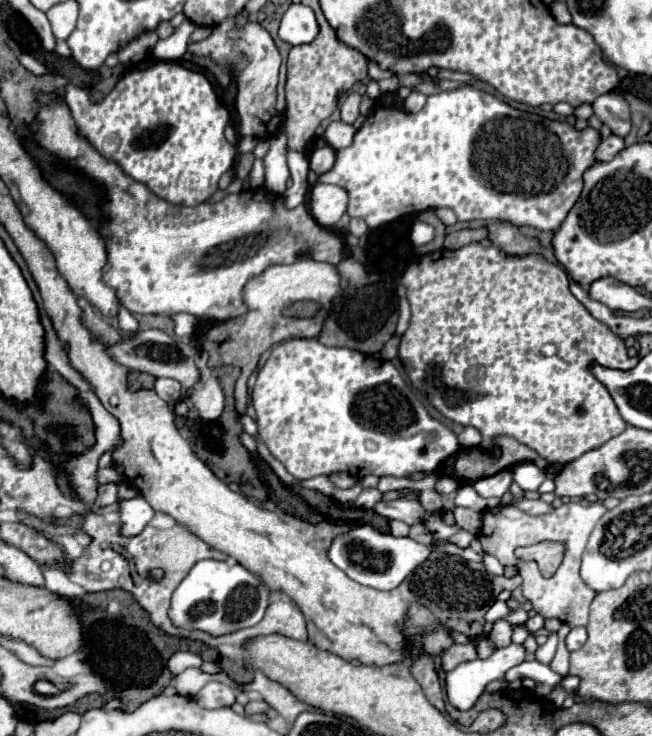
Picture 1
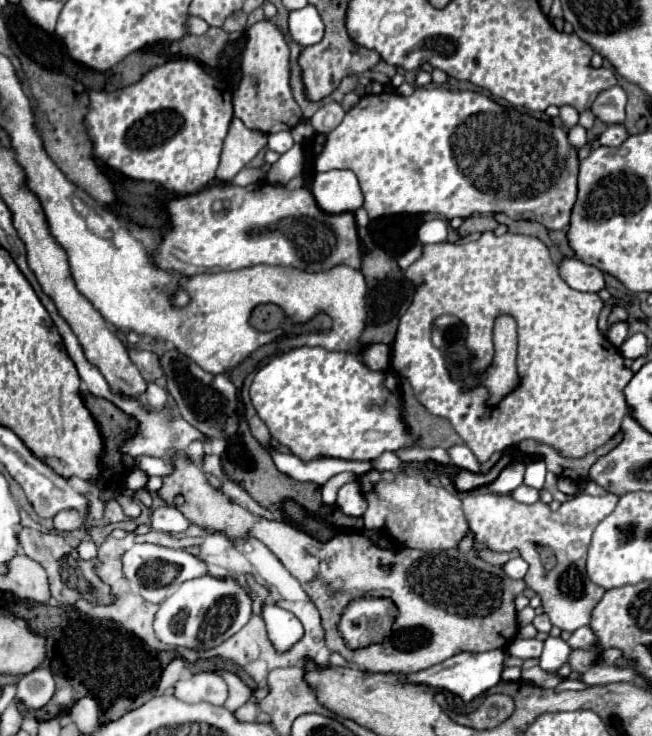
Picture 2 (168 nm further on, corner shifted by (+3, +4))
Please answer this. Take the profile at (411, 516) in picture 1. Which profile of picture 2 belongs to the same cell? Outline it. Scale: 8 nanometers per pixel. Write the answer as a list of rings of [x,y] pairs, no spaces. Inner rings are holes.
[[[357,480],[347,482],[345,486],[339,488],[337,506],[349,516],[363,516],[367,504],[365,504],[365,498],[361,496],[361,484]]]

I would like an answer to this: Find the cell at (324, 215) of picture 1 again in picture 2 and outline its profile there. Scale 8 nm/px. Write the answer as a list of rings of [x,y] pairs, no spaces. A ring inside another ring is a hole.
[[[329,170],[317,174],[311,192],[317,206],[329,214],[353,212],[363,204],[357,176],[351,170]]]

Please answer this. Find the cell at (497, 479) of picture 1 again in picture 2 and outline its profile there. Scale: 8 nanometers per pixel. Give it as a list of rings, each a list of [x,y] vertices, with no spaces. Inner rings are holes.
[[[521,462],[509,464],[509,466],[503,468],[501,474],[499,474],[491,484],[487,484],[485,488],[487,488],[489,492],[495,492],[495,494],[509,494],[511,490],[515,490],[517,486],[523,484],[523,472],[525,472],[525,464],[521,464]]]

